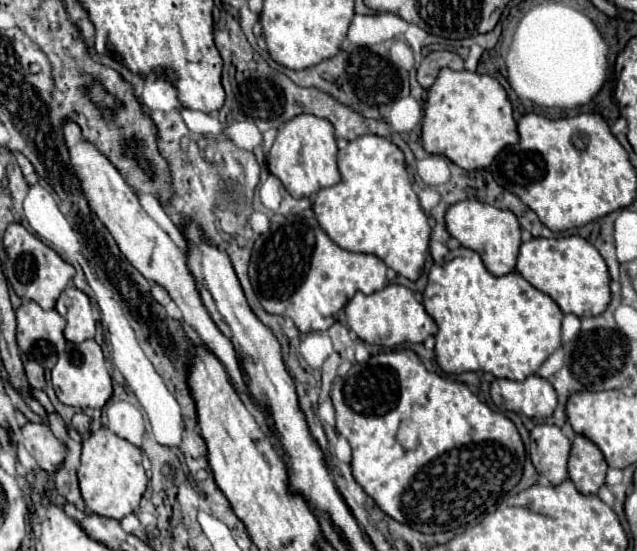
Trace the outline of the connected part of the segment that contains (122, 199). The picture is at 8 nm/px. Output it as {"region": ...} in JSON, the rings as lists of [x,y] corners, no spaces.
{"region":[[[65,120],[63,122],[63,138],[65,138],[65,146],[69,150],[69,158],[71,158],[71,166],[81,182],[83,194],[91,206],[91,210],[97,214],[97,218],[105,224],[105,228],[111,232],[111,236],[115,238],[119,250],[123,252],[123,256],[149,280],[155,282],[159,286],[163,286],[169,296],[173,298],[173,302],[179,306],[179,310],[183,312],[183,320],[185,324],[189,324],[201,338],[201,342],[223,362],[223,366],[227,368],[233,384],[237,390],[247,392],[243,378],[241,378],[241,368],[233,350],[233,344],[229,338],[225,338],[221,334],[221,330],[215,326],[215,322],[211,320],[209,312],[205,310],[199,292],[195,288],[195,280],[187,268],[187,258],[183,254],[181,248],[175,246],[175,242],[167,236],[165,230],[159,228],[159,224],[141,208],[135,192],[131,190],[131,186],[123,180],[123,176],[119,174],[119,170],[97,150],[95,144],[91,144],[89,140],[85,140],[81,136],[81,128],[79,124]]]}

